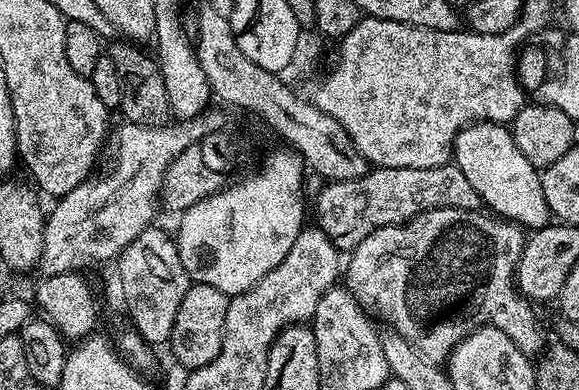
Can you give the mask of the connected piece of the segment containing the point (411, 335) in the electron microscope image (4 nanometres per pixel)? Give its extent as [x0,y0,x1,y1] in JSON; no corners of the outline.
[346,206,546,363]

